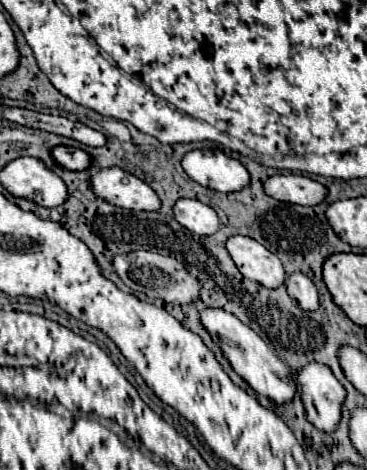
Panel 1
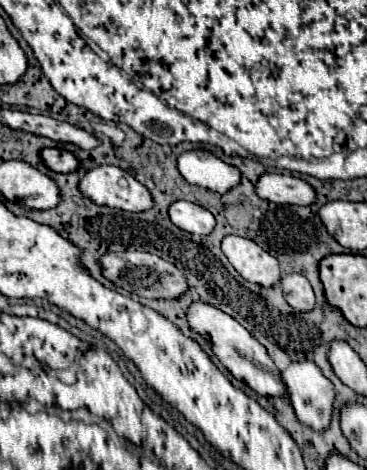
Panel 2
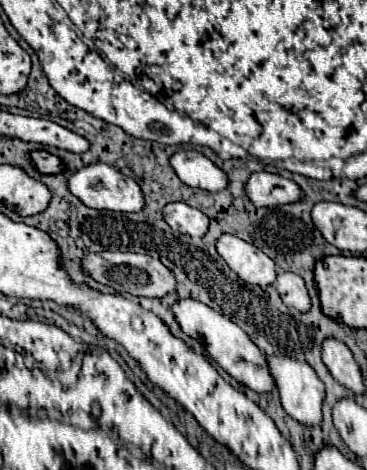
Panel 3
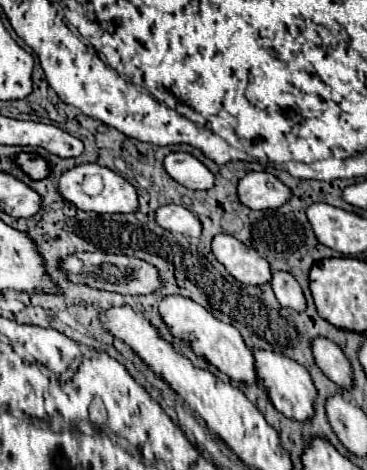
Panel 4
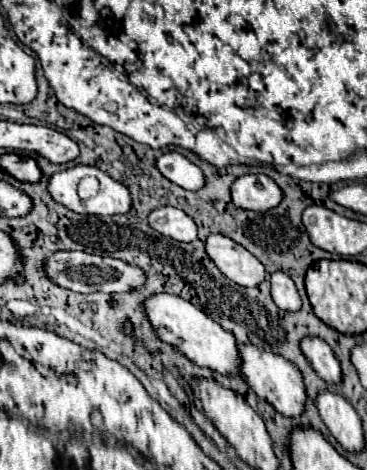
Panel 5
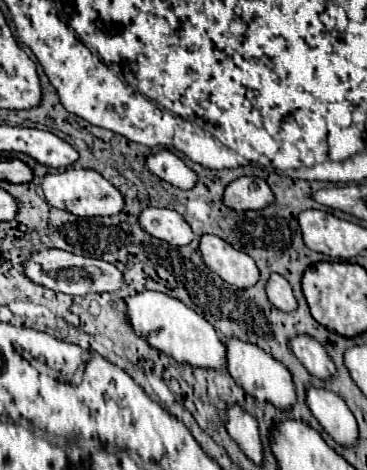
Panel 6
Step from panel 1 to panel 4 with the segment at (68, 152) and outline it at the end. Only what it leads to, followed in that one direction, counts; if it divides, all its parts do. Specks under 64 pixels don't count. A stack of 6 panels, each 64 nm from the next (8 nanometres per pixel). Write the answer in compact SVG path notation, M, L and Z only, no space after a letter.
M20 152L16 156L16 166L28 174L32 180L42 180L48 176L48 162L38 156L38 154L28 154L28 152Z

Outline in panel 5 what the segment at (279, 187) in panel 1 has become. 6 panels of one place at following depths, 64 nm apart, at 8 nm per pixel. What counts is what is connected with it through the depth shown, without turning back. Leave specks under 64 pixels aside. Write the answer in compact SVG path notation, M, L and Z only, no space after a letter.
M246 174L232 184L232 202L244 210L270 210L278 206L282 192L266 174Z

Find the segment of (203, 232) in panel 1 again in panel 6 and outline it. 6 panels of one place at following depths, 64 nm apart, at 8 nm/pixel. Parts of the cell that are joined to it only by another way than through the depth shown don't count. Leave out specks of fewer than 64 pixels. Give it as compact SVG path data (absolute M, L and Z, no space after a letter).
M146 208L140 212L140 226L150 236L172 246L186 246L194 238L188 222L176 210L168 208Z

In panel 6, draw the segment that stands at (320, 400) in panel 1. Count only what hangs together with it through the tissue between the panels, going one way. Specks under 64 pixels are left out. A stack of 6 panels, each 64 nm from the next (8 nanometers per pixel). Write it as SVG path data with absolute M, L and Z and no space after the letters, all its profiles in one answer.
M224 338L226 346L226 370L234 378L234 382L252 398L258 402L272 402L278 408L290 408L296 402L296 388L292 382L290 372L276 362L270 354L266 354L262 348L236 340L236 338Z

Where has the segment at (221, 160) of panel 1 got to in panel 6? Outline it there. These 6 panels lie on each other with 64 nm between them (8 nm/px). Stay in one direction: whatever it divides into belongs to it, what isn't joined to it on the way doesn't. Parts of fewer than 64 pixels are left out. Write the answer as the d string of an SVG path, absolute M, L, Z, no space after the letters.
M160 150L156 154L146 156L146 168L162 178L164 182L178 188L192 188L196 184L196 174L170 150Z

